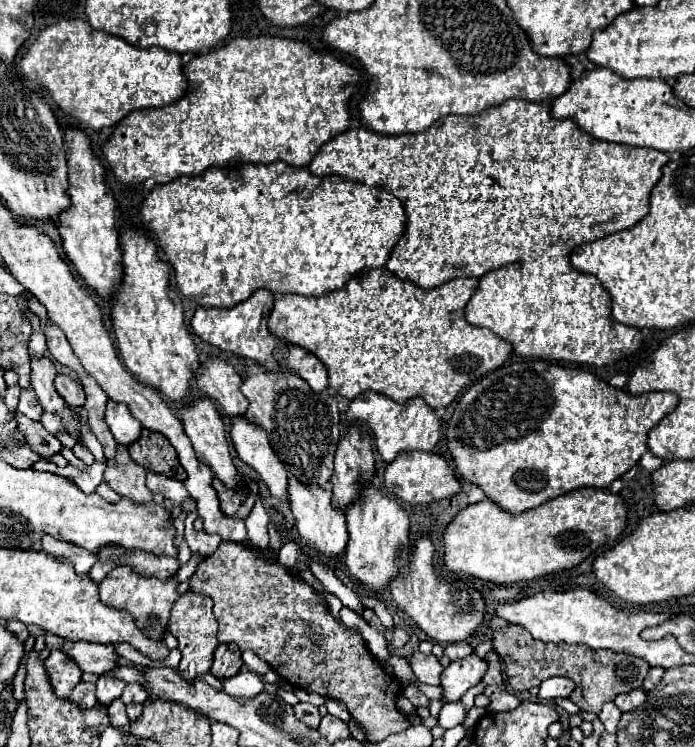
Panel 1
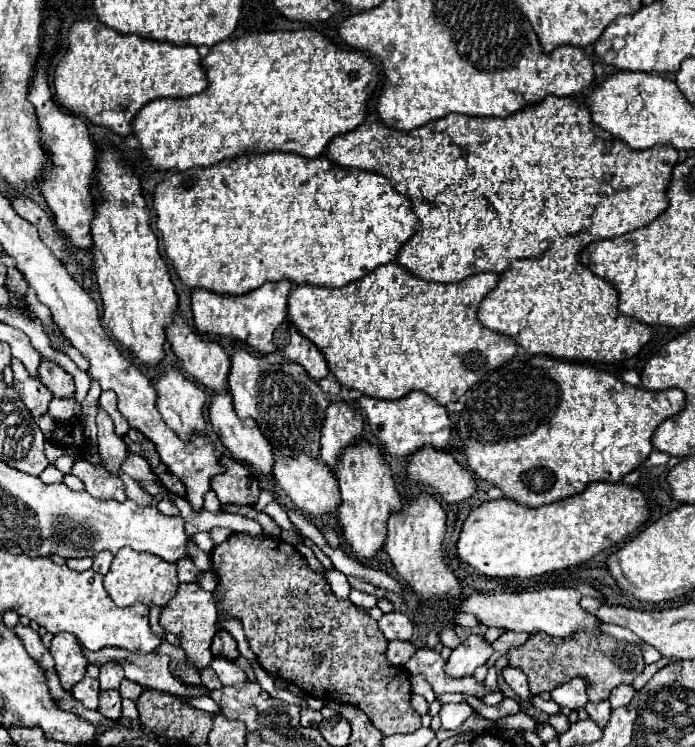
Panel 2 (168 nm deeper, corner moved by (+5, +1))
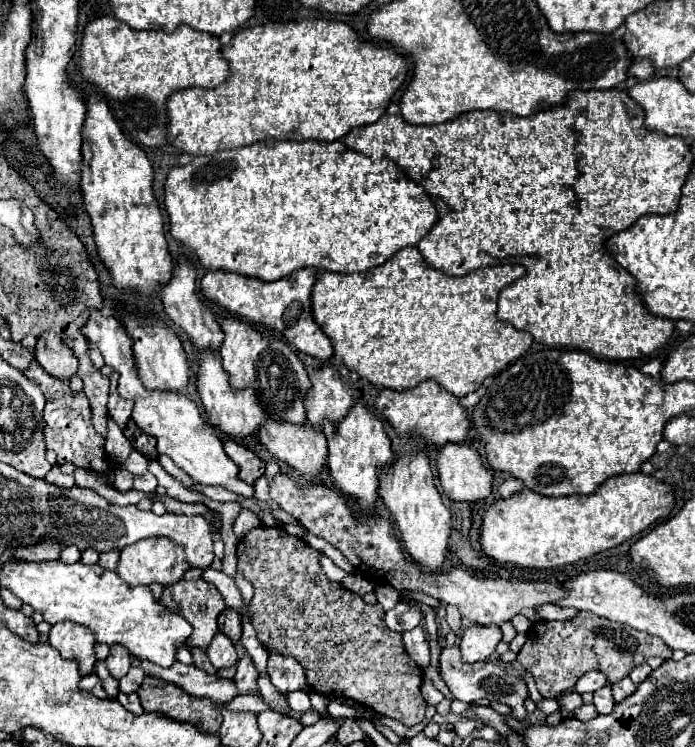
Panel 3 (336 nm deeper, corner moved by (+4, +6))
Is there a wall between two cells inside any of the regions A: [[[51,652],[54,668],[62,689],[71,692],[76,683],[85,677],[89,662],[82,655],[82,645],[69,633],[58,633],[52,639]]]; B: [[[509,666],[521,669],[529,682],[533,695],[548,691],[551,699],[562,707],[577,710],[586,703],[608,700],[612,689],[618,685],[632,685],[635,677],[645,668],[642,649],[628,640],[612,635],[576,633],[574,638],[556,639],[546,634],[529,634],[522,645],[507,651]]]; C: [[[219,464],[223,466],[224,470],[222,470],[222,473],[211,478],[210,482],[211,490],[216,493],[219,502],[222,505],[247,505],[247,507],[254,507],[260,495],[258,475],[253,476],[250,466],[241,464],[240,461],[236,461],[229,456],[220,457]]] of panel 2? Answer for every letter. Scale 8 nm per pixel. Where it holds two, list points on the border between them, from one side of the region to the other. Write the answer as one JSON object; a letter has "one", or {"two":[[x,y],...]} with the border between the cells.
{"A":"one","B":{"two":[[550,692],[557,685],[570,678],[579,676],[586,683],[585,693],[588,701]]},"C":"one"}

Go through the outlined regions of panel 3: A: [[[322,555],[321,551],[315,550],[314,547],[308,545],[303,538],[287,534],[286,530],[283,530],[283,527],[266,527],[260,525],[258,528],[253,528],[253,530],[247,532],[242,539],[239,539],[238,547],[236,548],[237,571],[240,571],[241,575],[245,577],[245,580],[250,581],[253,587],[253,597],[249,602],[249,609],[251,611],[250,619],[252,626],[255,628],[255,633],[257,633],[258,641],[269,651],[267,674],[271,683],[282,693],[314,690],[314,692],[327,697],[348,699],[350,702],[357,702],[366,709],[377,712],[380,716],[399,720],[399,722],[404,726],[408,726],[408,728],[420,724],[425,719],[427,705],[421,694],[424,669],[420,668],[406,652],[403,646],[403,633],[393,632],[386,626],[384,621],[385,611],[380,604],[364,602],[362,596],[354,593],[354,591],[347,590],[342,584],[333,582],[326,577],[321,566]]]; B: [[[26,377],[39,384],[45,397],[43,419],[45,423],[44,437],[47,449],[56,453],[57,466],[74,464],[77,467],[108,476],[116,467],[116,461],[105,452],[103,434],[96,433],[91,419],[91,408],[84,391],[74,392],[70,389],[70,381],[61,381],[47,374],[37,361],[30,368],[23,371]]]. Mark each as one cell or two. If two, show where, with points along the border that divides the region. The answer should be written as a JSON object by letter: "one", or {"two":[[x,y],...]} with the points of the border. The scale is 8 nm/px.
{"A":{"two":[[269,651],[272,650],[291,655],[305,671],[307,685],[311,689]]},"B":"one"}

